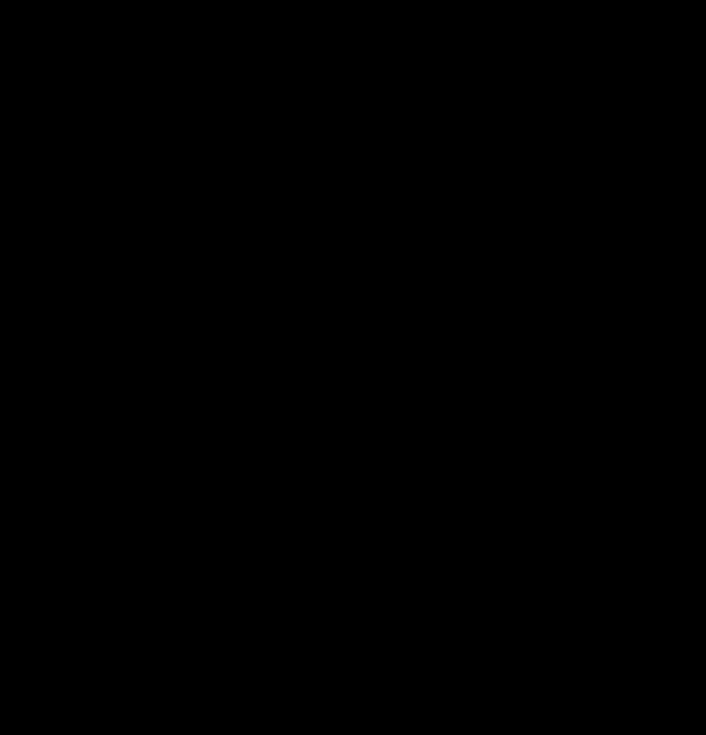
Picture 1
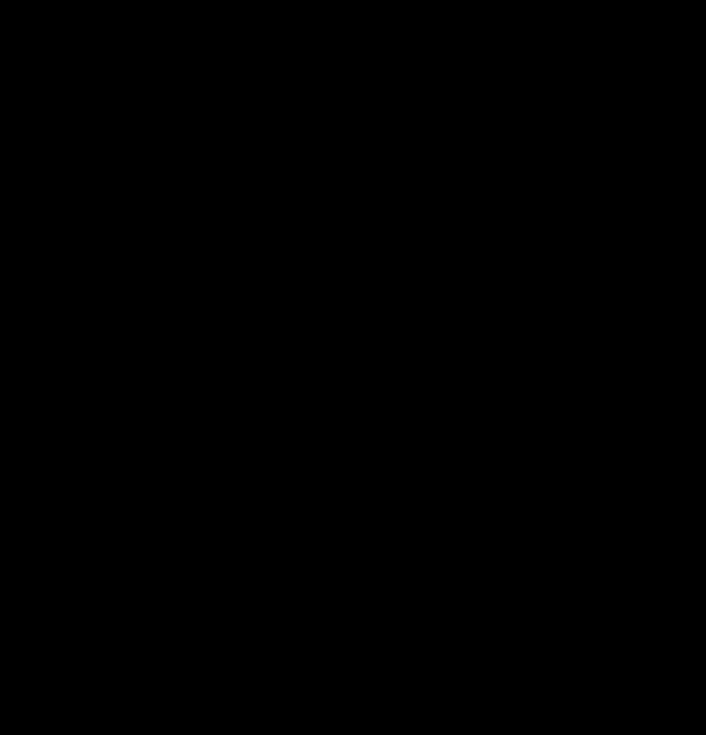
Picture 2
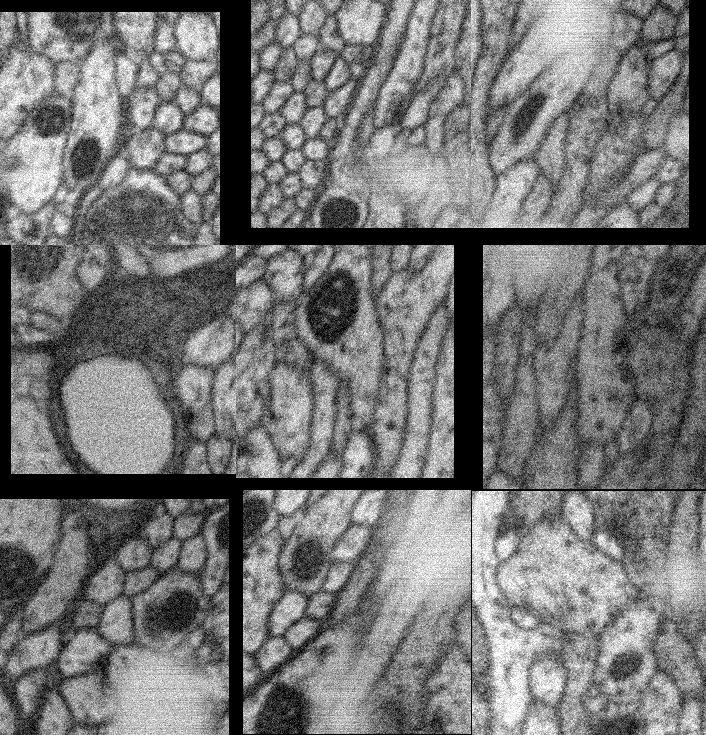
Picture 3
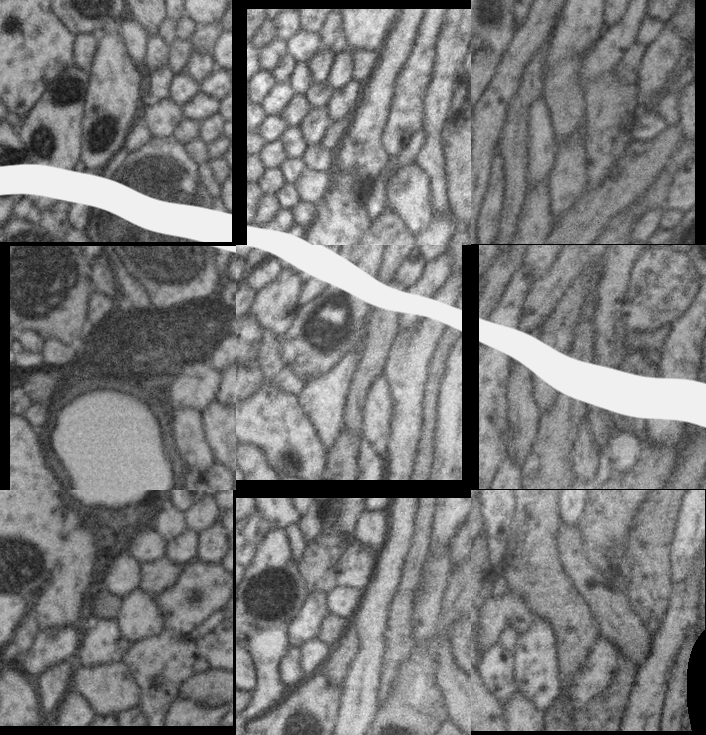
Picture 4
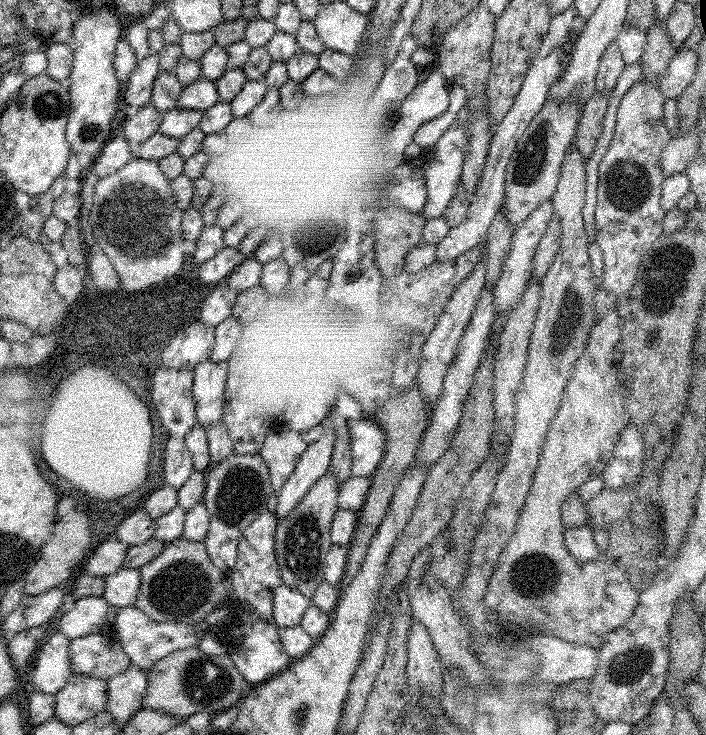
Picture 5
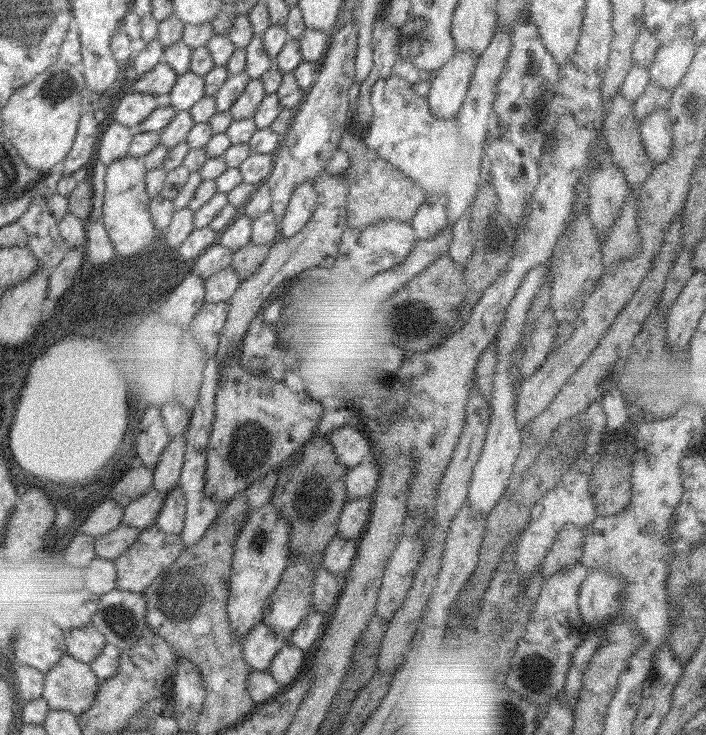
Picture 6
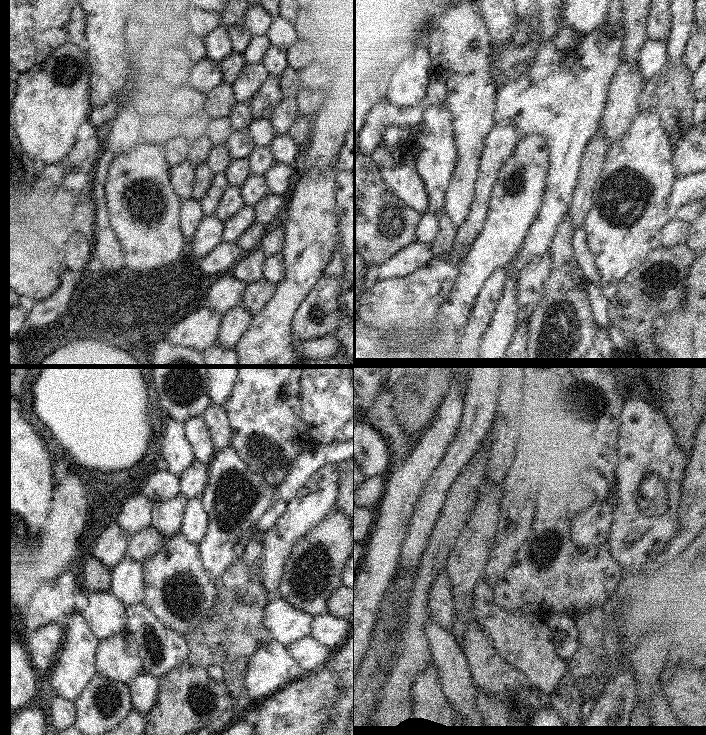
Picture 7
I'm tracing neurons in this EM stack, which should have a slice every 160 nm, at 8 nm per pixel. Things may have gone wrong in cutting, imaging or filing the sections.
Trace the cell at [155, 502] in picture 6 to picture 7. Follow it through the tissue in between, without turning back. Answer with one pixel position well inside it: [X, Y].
[167, 518]

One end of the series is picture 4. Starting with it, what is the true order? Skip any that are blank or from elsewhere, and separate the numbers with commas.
4, 3, 5, 7, 6

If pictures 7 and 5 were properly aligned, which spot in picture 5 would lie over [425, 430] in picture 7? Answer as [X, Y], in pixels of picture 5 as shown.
[414, 429]

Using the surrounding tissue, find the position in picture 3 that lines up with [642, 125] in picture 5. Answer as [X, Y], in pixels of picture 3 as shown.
[629, 116]

